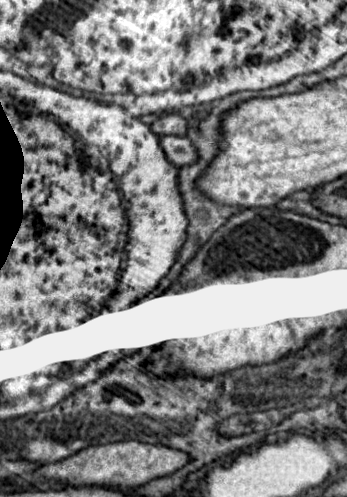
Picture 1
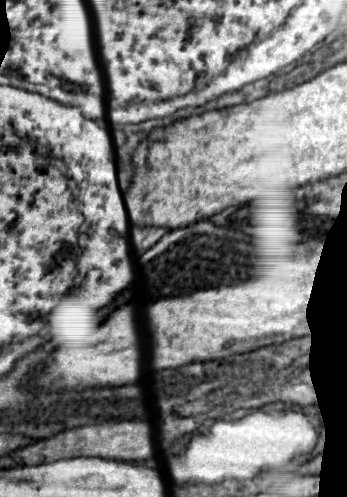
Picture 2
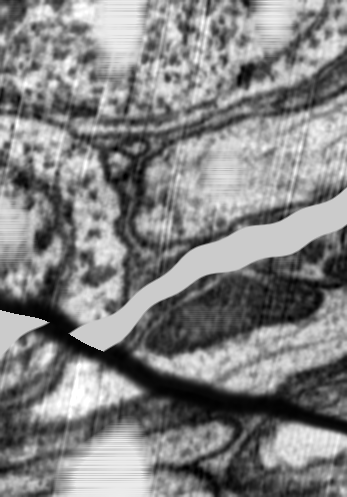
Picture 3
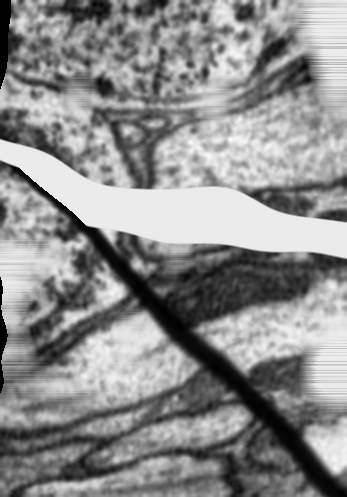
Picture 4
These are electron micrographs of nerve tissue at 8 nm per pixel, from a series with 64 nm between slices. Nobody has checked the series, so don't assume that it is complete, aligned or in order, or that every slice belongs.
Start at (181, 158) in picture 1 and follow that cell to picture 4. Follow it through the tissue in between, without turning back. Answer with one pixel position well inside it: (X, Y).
(131, 135)

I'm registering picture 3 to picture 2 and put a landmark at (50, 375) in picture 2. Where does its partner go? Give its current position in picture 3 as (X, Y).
(89, 384)

